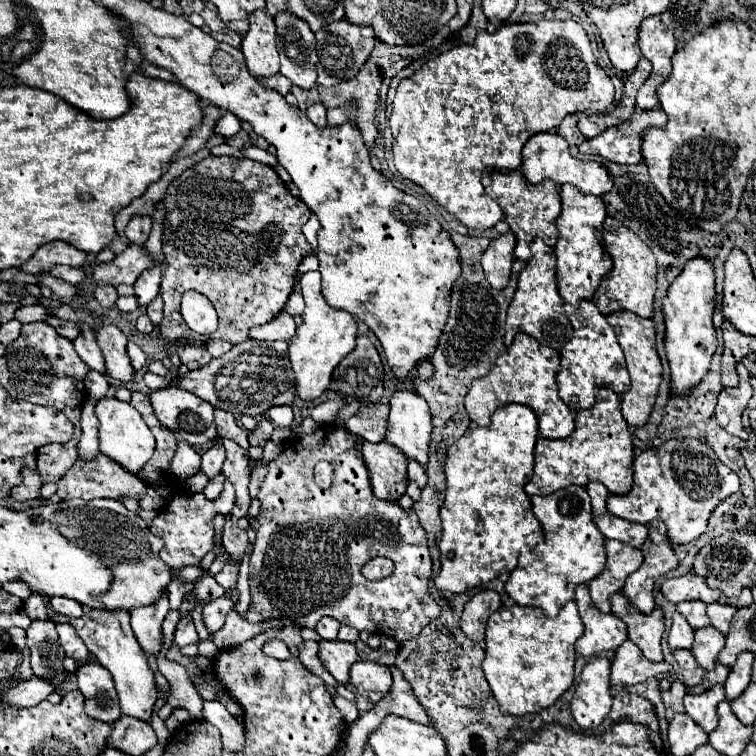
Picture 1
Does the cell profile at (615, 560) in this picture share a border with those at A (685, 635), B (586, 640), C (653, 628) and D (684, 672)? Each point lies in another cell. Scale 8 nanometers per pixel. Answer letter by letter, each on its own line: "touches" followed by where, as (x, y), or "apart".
A: apart
B: touches (593, 603)
C: touches (609, 601)
D: apart

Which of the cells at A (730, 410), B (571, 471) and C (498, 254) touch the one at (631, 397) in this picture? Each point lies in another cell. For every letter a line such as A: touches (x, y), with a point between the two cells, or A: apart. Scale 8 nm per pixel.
A: apart
B: touches (622, 413)
C: apart

